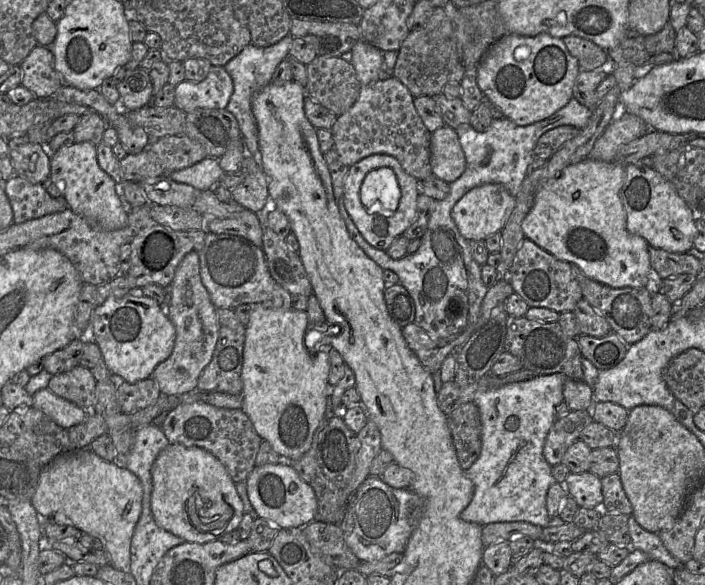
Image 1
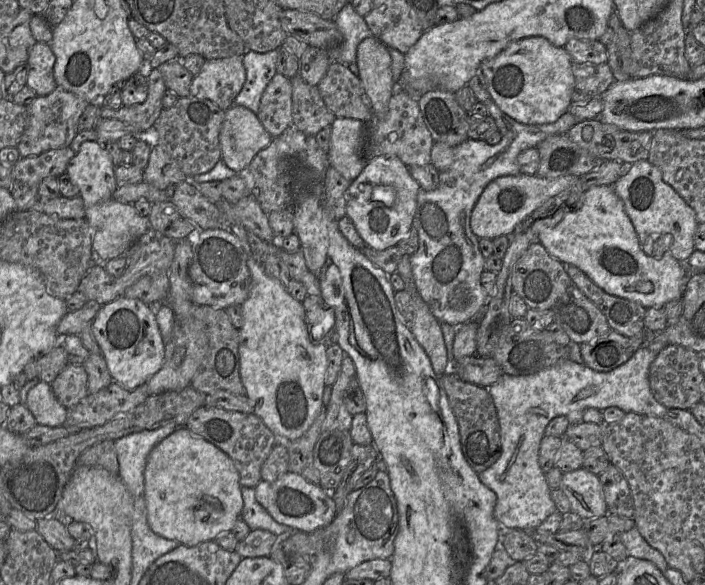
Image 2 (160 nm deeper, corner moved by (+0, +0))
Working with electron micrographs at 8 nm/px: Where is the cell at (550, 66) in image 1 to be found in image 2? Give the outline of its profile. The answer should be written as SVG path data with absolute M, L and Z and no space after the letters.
M532 36L511 42L503 51L485 60L481 70L494 103L506 115L519 123L539 125L555 122L572 104L575 87L573 62L563 47L556 47L542 36Z

